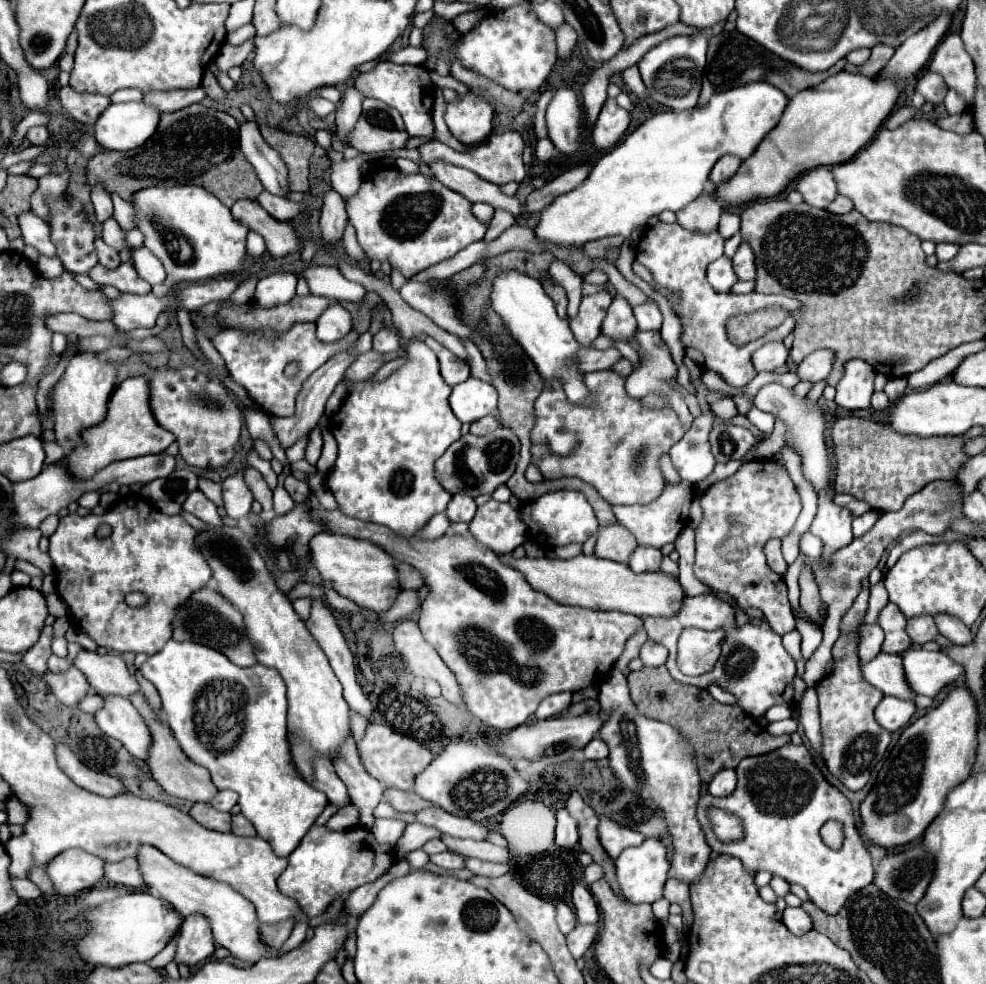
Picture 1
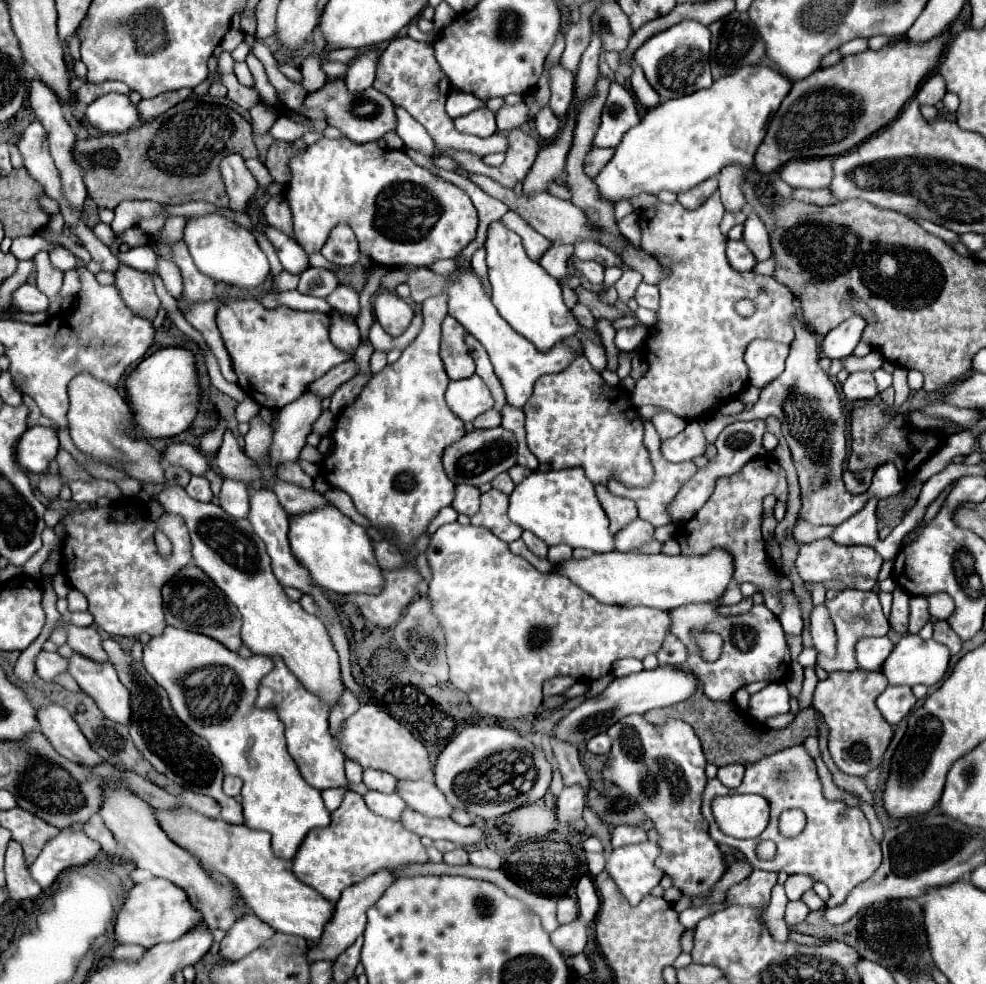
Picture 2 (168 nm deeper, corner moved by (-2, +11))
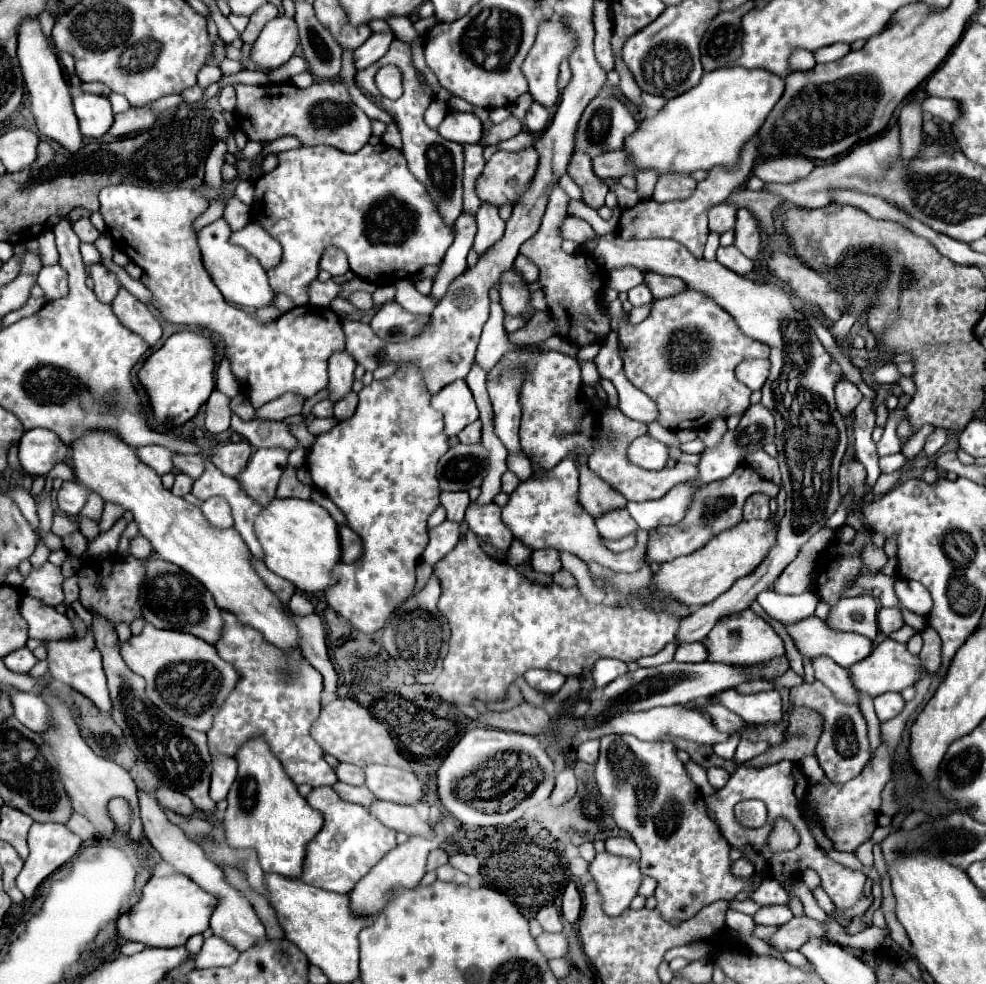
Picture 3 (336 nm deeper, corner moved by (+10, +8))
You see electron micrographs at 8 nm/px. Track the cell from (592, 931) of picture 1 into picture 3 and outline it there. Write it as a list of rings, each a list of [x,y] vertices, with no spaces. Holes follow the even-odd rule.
[[[542,933],[540,937],[536,937],[536,943],[548,959],[564,957],[568,953],[568,935],[566,933]]]

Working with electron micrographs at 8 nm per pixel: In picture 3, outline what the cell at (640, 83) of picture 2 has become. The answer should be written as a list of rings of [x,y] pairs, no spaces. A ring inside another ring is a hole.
[[[642,93],[642,105],[646,107],[648,113],[656,113],[658,109],[662,109],[666,103],[664,97],[656,97],[656,95],[650,95],[650,93]]]

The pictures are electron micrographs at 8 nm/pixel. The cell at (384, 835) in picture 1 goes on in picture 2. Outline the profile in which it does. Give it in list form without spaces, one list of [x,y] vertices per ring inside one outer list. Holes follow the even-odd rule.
[[[368,790],[364,794],[364,802],[372,812],[376,812],[384,818],[390,818],[390,820],[400,820],[400,812],[406,808],[404,800],[400,800],[400,796],[396,796],[394,792],[386,794],[386,792]]]

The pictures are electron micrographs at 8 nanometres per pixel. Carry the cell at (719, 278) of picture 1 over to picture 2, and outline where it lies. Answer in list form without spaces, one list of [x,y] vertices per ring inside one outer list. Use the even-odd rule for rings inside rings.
[[[728,240],[726,242],[726,256],[728,256],[728,262],[740,272],[746,272],[746,270],[752,270],[756,266],[756,258],[754,254],[748,250],[748,246],[744,242],[734,242],[734,240]]]

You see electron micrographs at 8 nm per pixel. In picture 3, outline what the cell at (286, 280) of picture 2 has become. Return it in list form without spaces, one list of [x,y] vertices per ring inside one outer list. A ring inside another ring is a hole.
[[[384,143],[364,145],[358,153],[336,151],[336,147],[328,145],[282,151],[278,153],[278,167],[268,175],[258,177],[254,187],[252,219],[278,239],[284,249],[282,263],[268,271],[270,287],[288,295],[296,305],[308,303],[306,289],[318,275],[322,251],[330,245],[340,247],[348,255],[354,275],[360,275],[374,285],[386,285],[388,281],[412,277],[426,265],[442,263],[442,257],[454,239],[454,227],[448,227],[448,223],[440,219],[436,203],[432,203],[426,187],[408,171],[402,151]]]

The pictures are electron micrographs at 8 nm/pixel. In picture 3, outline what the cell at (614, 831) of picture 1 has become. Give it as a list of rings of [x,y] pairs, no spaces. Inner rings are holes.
[[[608,837],[604,843],[606,843],[606,851],[612,855],[640,859],[640,851],[638,851],[636,843],[632,843],[632,839],[628,839],[628,837]]]

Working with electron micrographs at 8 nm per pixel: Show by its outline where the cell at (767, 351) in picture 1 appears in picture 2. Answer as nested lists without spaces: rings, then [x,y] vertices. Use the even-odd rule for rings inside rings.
[[[754,340],[746,350],[746,366],[750,370],[750,384],[764,388],[784,370],[784,360],[788,356],[786,344],[776,344],[772,340]]]

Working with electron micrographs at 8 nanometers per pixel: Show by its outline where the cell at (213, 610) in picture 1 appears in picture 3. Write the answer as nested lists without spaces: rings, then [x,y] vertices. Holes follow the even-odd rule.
[[[150,559],[146,563],[146,581],[142,583],[140,603],[144,619],[158,629],[192,633],[212,645],[216,645],[222,635],[224,629],[222,611],[218,609],[216,601],[206,591],[206,587],[200,585],[192,575],[188,575],[180,567],[164,559]]]

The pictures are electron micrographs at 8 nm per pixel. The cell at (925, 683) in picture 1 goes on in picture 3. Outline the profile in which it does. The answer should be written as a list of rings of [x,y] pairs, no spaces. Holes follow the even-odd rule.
[[[886,639],[866,659],[856,663],[850,671],[852,671],[852,679],[854,679],[856,689],[876,697],[876,695],[882,695],[882,693],[888,693],[888,691],[902,691],[910,685],[916,685],[922,671],[924,671],[924,665],[920,663],[918,655],[912,655],[906,649],[904,643],[898,643],[894,639]]]

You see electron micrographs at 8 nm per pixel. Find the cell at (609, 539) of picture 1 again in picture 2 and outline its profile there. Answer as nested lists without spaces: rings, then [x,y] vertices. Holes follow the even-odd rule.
[[[596,484],[596,496],[606,512],[606,516],[610,518],[610,532],[616,534],[620,528],[624,528],[624,524],[628,524],[632,518],[638,516],[636,504],[630,498],[620,498],[614,496],[606,484]]]

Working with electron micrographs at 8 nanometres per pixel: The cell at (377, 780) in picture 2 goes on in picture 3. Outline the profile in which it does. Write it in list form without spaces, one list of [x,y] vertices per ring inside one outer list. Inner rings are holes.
[[[340,763],[340,767],[336,769],[336,775],[340,781],[344,781],[348,785],[364,785],[364,769],[360,769],[360,767]]]

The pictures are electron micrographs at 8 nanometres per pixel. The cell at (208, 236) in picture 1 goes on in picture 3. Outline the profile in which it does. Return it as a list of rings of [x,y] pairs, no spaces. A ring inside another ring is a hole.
[[[218,219],[198,231],[198,247],[202,253],[204,269],[214,279],[216,287],[220,289],[220,293],[224,295],[224,299],[228,303],[242,305],[248,309],[260,309],[260,307],[272,305],[274,291],[268,285],[264,267],[260,267],[260,261],[252,259],[252,255],[248,255],[248,251],[232,245],[230,235],[232,235],[232,231],[224,219]]]

